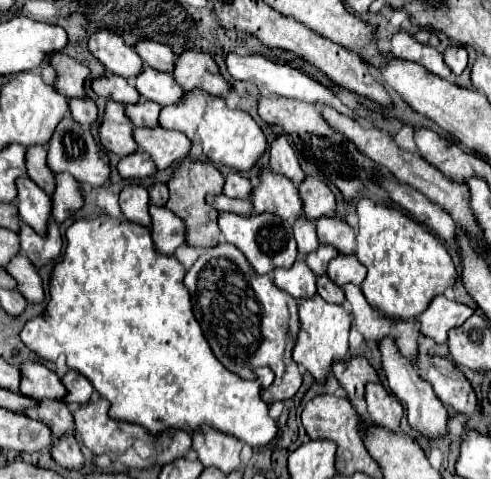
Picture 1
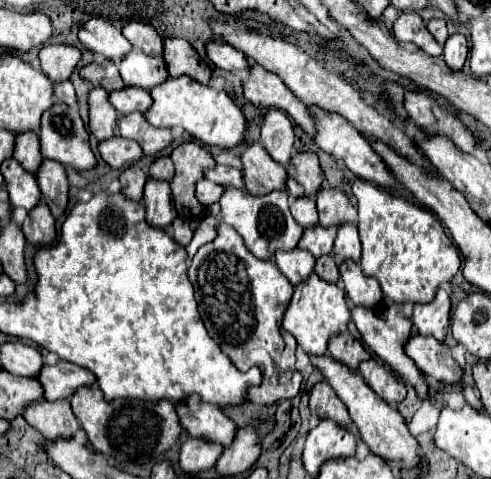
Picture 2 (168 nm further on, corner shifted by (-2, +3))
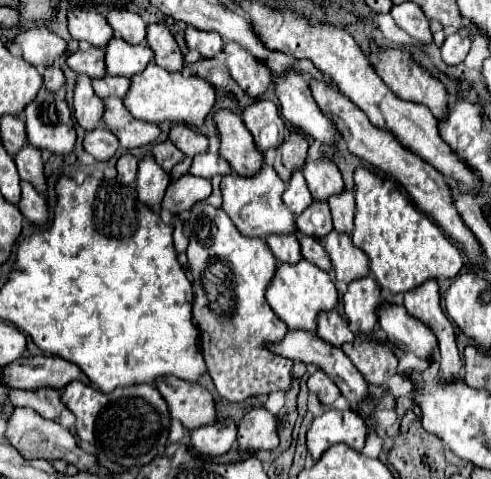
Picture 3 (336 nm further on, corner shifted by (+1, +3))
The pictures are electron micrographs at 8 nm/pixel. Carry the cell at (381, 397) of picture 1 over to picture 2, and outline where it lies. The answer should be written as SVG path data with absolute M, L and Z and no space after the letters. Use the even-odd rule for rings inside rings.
M370 358L358 366L358 372L372 386L372 390L378 392L378 396L392 404L394 408L398 406L400 400L406 398L406 386L402 378L396 378L396 374L386 364Z

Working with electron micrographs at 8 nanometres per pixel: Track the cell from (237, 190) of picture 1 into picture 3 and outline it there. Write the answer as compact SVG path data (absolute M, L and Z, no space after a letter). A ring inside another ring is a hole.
M205 152L205 154L197 154L193 158L193 164L191 164L191 174L193 176L199 176L199 178L213 178L213 176L227 176L231 170L229 162L221 156L215 156L211 152Z

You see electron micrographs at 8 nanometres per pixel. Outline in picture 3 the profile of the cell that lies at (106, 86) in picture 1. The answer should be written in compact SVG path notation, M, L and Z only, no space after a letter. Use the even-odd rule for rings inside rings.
M87 48L87 50L79 50L75 54L71 54L67 58L67 64L71 70L75 70L77 74L89 76L89 78L97 78L97 76L105 76L105 52L101 48Z

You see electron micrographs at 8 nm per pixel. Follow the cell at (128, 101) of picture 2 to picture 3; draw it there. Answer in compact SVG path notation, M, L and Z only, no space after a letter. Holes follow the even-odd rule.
M105 76L99 80L93 80L93 90L101 100L107 100L109 96L125 98L125 92L129 92L129 78L123 76Z

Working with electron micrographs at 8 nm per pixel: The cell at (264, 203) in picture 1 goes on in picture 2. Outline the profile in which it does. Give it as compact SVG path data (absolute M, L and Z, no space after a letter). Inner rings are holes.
M258 142L250 144L246 152L240 156L240 160L242 160L242 174L248 192L268 194L272 190L286 190L284 166L276 164L262 148L262 144Z

